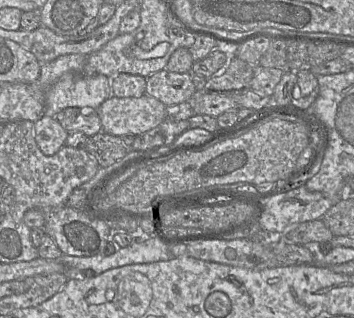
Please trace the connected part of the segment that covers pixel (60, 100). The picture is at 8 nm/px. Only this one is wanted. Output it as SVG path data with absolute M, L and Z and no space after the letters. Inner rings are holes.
M82 54L62 55L55 60L40 65L38 83L45 91L44 115L54 117L67 107L76 107L80 112L96 110L111 95L111 79L107 76L82 74L87 56Z

